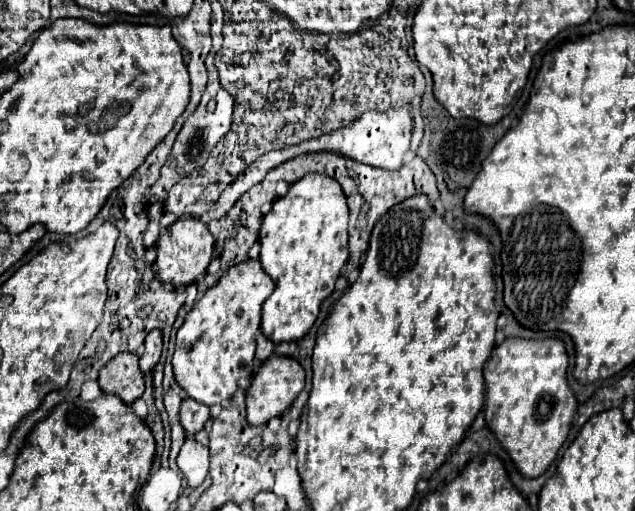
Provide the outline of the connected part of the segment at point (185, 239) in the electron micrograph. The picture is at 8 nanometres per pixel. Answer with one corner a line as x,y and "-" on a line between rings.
179,218
173,226
163,230
157,242
155,270
157,270
159,280
169,282
173,286
187,286
191,282
197,282
207,272
213,246
215,246
215,238
209,232
207,224
203,224
199,218

